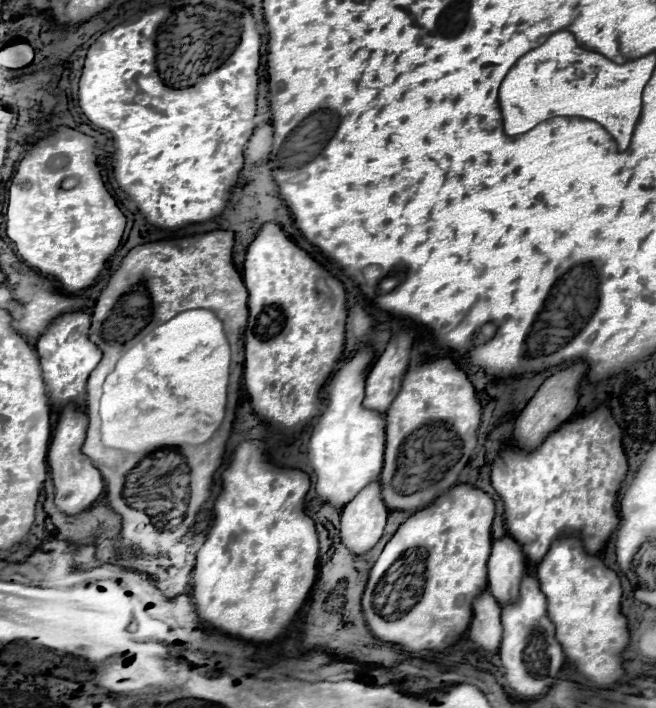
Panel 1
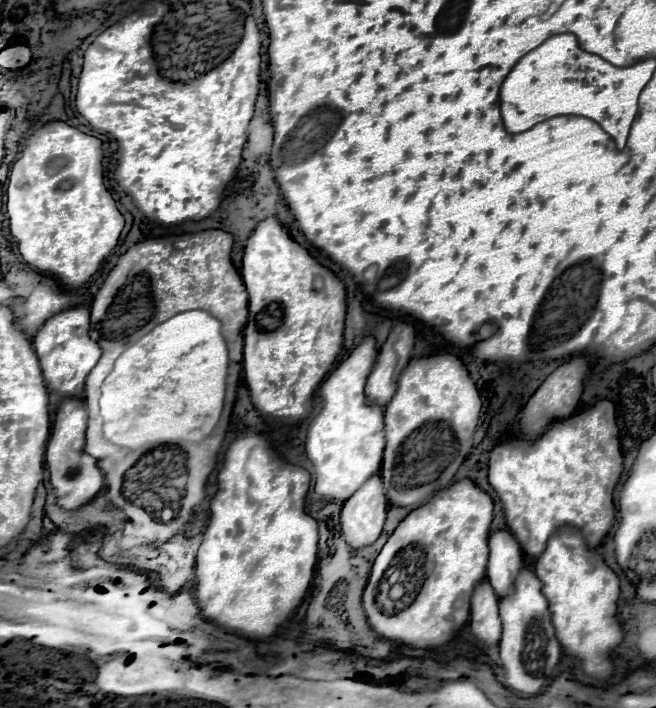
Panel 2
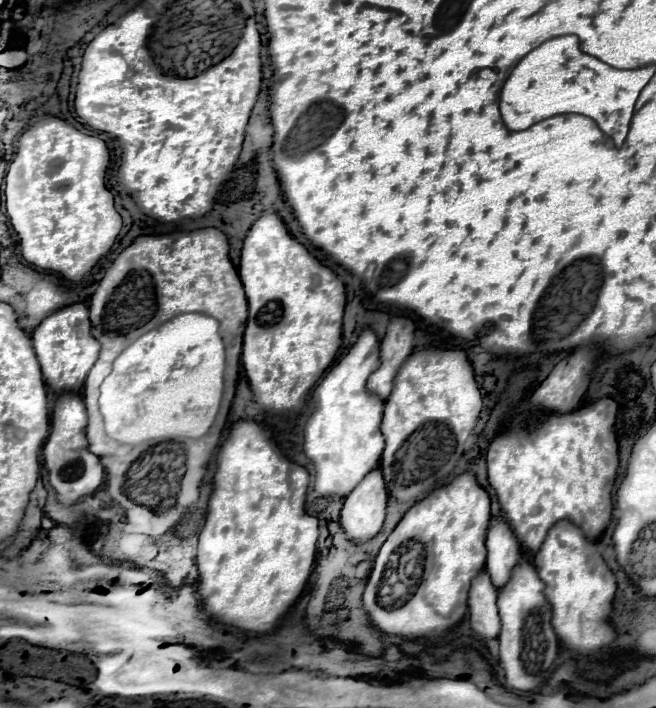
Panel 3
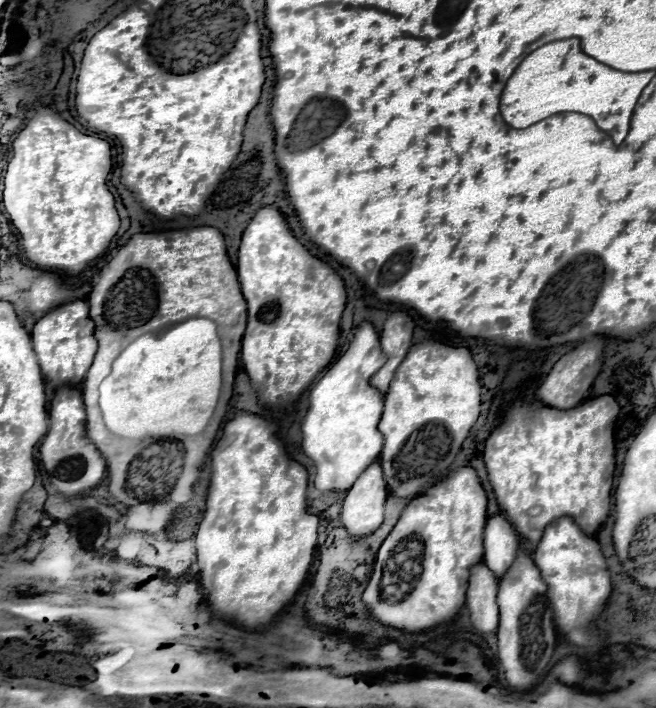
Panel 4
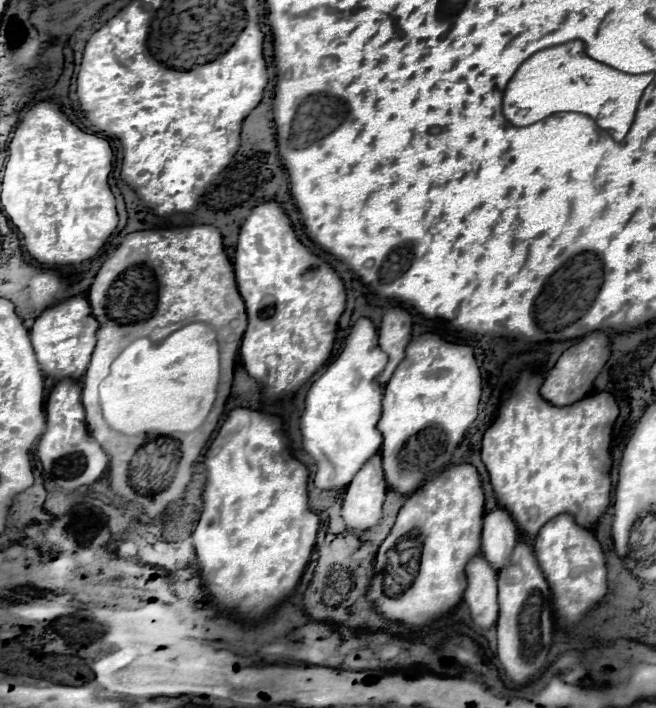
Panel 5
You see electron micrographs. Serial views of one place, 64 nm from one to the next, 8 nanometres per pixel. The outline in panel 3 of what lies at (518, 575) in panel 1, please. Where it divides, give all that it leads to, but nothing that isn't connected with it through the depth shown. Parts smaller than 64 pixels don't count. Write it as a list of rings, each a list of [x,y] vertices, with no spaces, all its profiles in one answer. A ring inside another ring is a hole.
[[[496,522],[488,528],[486,550],[486,570],[494,586],[502,588],[510,580],[512,568],[520,560],[520,544],[506,522]]]

